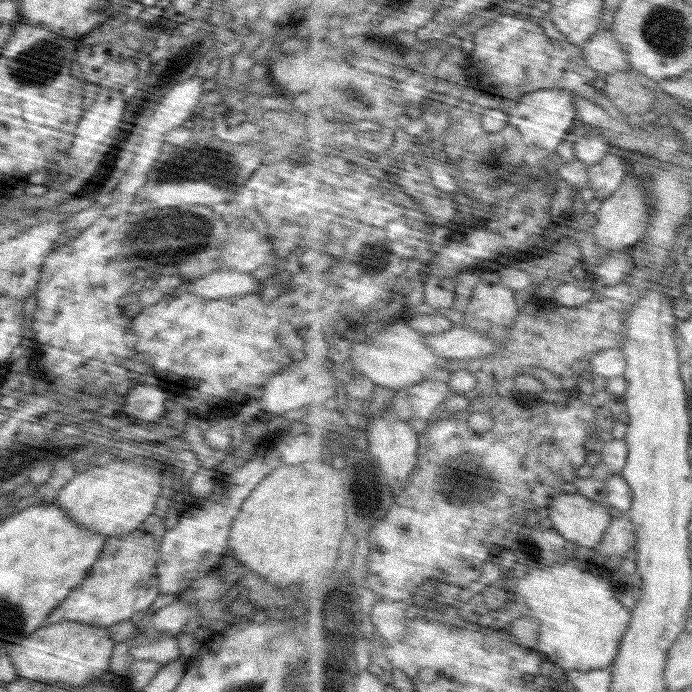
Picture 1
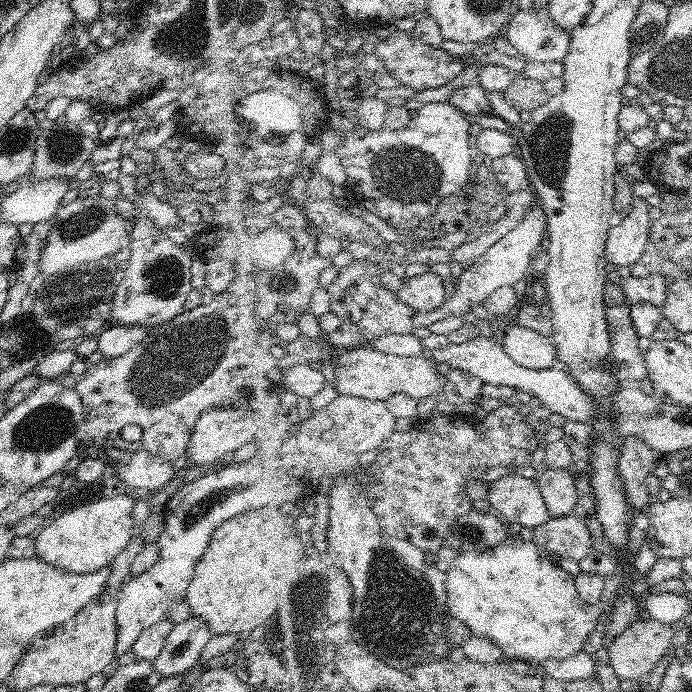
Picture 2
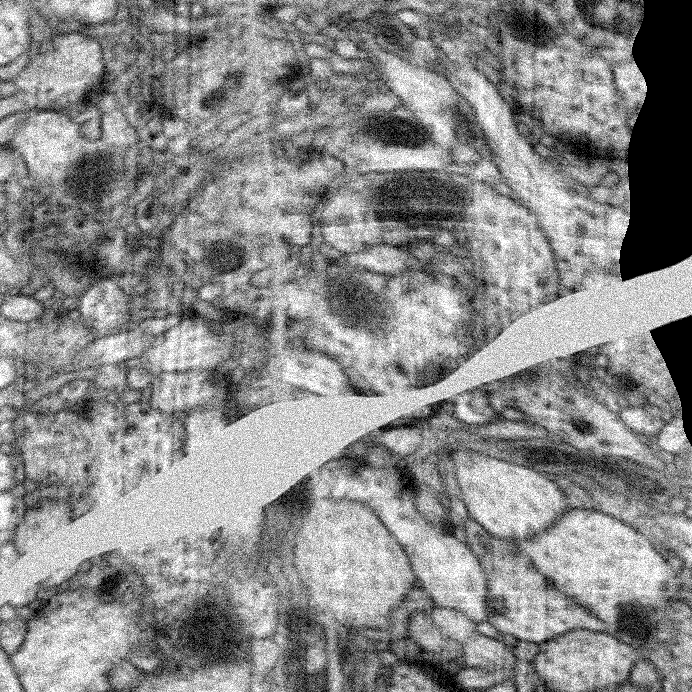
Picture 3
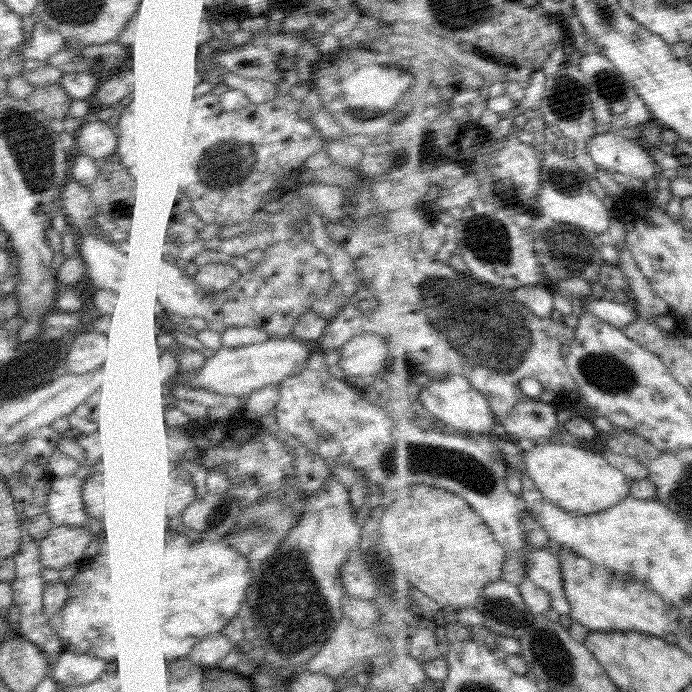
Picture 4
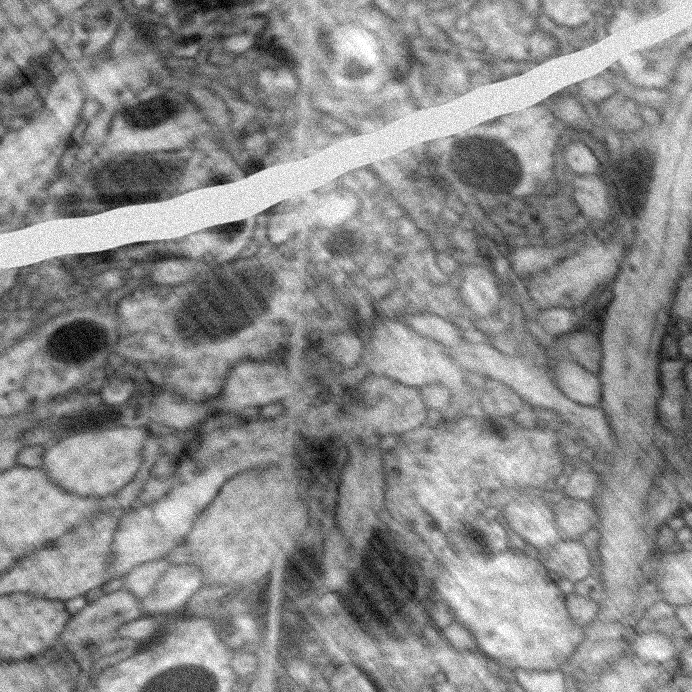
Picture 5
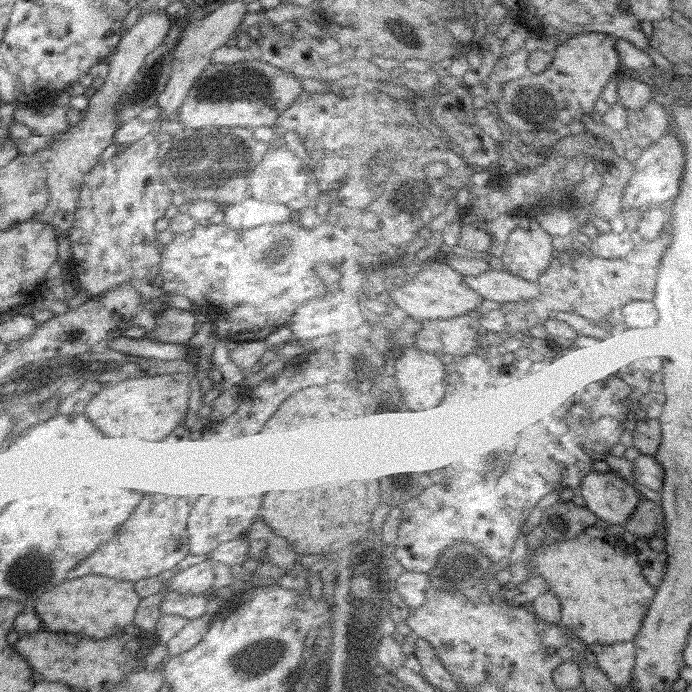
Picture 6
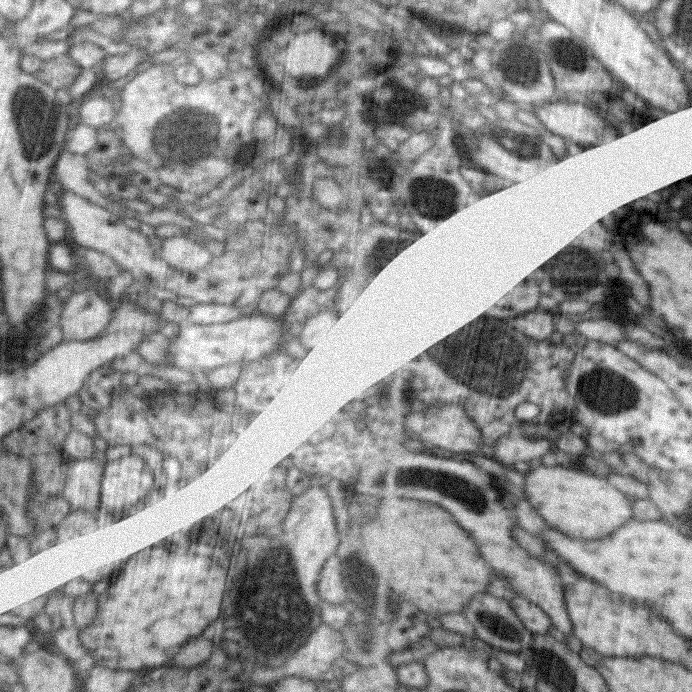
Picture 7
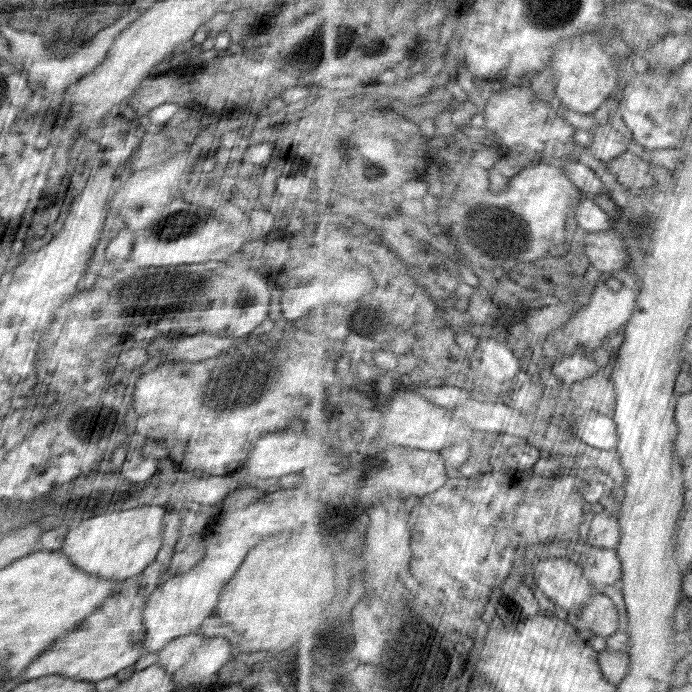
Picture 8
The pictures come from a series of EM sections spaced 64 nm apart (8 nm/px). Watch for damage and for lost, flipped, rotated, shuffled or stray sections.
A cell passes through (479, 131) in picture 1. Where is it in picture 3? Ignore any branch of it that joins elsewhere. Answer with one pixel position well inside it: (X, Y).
(115, 131)

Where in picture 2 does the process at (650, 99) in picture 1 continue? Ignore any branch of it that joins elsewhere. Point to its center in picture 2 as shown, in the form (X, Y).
(525, 96)

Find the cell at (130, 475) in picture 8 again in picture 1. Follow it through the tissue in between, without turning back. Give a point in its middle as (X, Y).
(145, 403)

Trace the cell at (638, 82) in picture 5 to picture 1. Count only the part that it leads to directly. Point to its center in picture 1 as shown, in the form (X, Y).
(660, 35)

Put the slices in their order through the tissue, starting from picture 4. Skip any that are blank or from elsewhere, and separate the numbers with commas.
4, 7, 2, 5, 8, 3, 6, 1

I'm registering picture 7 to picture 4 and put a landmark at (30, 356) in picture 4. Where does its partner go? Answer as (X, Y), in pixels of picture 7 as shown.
(30, 321)

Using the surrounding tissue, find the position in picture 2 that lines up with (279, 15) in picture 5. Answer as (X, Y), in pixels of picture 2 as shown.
(191, 99)

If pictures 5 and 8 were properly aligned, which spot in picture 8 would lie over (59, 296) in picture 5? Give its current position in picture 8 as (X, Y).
(76, 380)

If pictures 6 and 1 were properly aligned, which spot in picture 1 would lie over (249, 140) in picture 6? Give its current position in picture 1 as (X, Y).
(208, 217)

